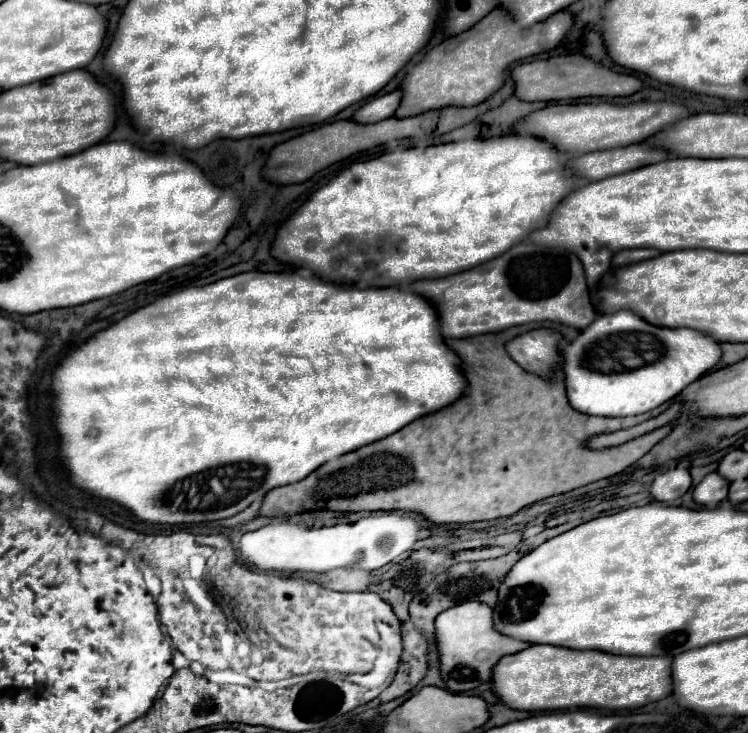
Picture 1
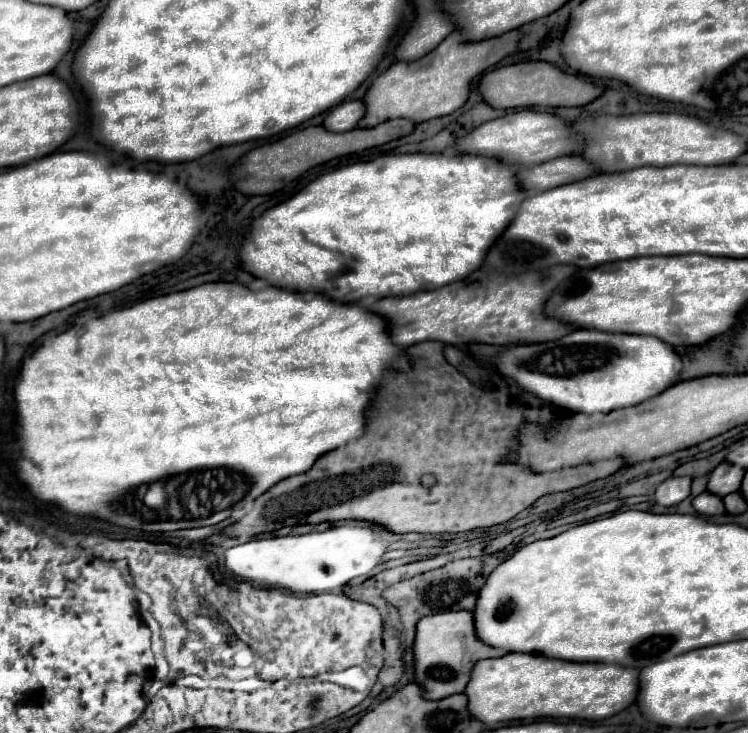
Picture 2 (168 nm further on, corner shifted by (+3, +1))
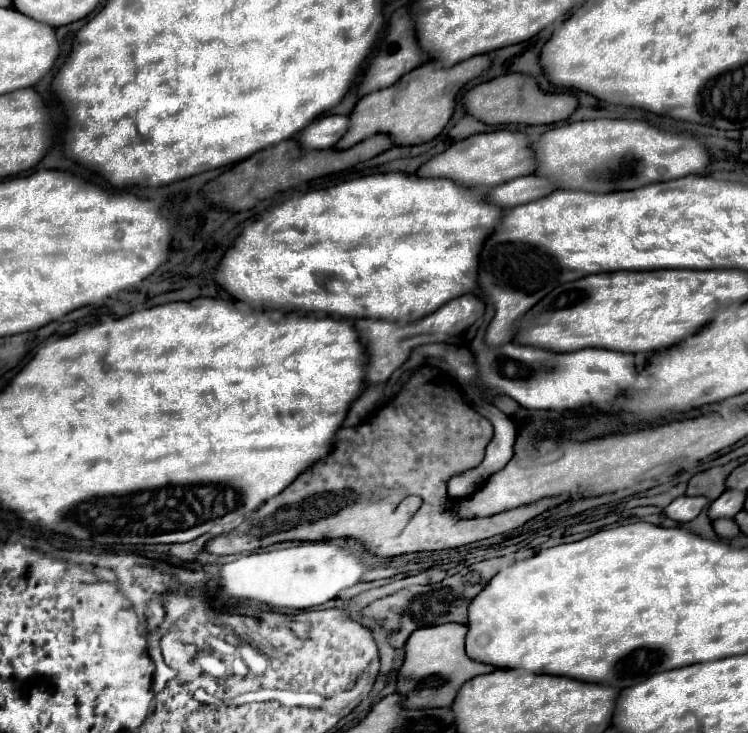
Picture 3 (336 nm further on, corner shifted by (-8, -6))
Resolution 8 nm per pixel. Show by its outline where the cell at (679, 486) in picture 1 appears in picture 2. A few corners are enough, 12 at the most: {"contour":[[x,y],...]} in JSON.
{"contour":[[668,477],[654,501],[672,507],[690,495],[692,477]]}

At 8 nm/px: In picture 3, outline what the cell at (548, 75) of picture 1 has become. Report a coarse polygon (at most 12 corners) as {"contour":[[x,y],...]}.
{"contour":[[525,74],[475,84],[465,112],[489,126],[553,124],[577,108]]}

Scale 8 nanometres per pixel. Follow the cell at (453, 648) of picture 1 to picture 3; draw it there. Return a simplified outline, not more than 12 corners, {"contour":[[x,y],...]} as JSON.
{"contour":[[467,626],[415,630],[397,674],[403,708],[447,708],[493,672],[465,652]]}

